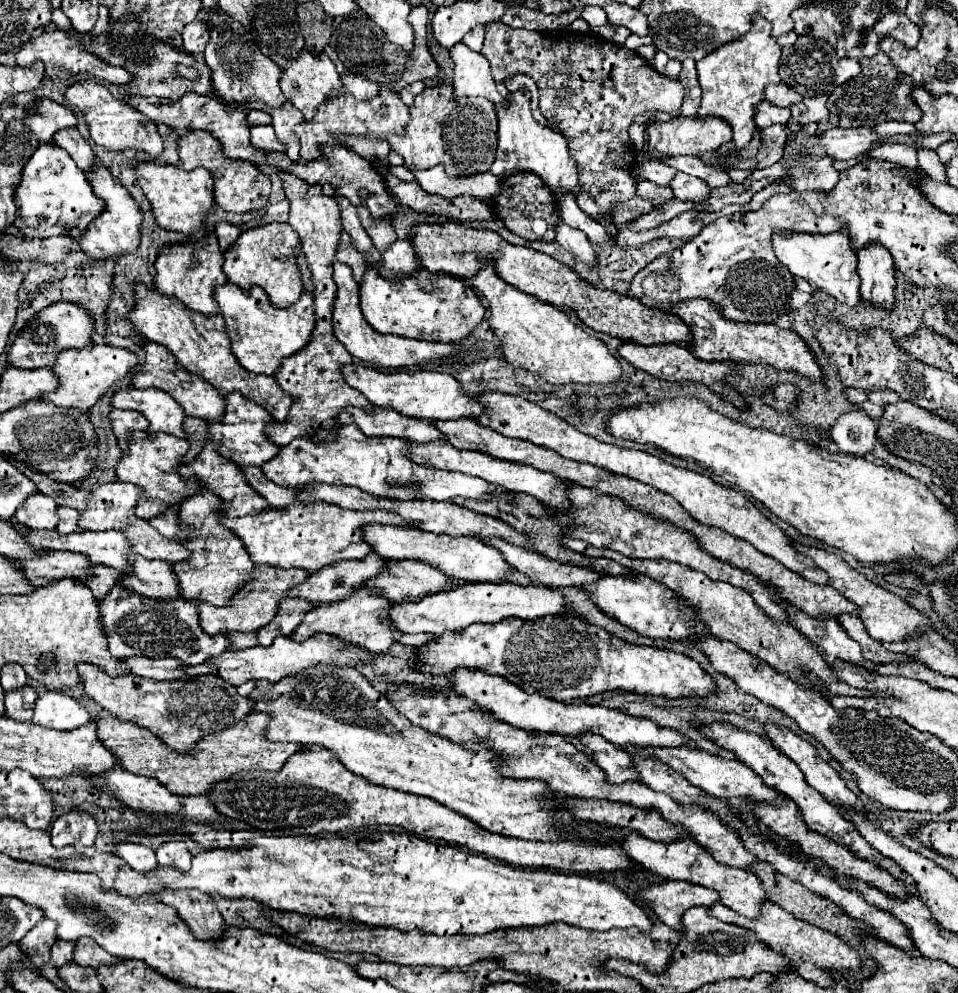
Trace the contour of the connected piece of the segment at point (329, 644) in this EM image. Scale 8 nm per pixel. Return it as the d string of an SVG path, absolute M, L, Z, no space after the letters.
M314 635L304 643L296 643L290 637L278 637L270 647L250 647L250 649L240 649L240 651L232 651L228 649L228 653L222 653L210 661L204 661L204 665L208 667L208 673L222 677L224 681L232 683L232 685L242 685L246 681L258 681L258 679L266 679L266 681L278 681L290 673L300 673L302 667L310 667L310 665L318 665L318 663L336 663L336 665L356 665L360 663L368 663L372 659L370 653L366 653L366 649L358 649L352 645L344 645L338 639L330 637L330 635Z

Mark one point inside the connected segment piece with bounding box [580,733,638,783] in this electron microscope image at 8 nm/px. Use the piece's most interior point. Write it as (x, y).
(618, 766)

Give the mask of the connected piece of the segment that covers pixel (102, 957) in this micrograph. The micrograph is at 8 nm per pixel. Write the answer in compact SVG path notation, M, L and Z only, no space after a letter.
M80 939L76 943L76 955L82 955L82 959L78 959L78 965L84 967L98 967L102 963L116 963L116 957L110 957L110 953L106 953L104 949L98 949L98 945L90 939Z

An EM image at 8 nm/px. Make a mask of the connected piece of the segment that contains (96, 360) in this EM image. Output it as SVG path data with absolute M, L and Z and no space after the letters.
M86 345L82 349L62 351L52 365L54 375L58 377L58 387L50 393L44 393L42 399L58 407L76 407L80 411L88 411L112 385L116 385L128 371L132 371L136 363L138 359L134 353L110 345Z

